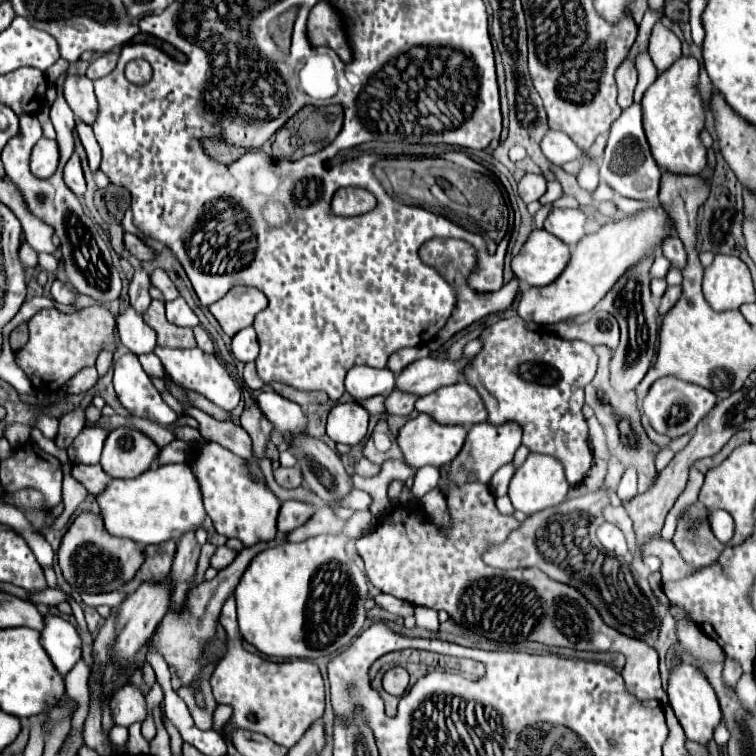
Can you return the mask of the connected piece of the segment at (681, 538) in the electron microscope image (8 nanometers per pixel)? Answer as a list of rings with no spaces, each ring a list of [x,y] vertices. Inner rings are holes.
[[[702,503],[690,505],[682,513],[674,533],[674,547],[682,559],[694,567],[706,567],[708,563],[714,563],[724,549],[724,545],[712,535],[712,529],[708,527],[708,511],[710,509]]]

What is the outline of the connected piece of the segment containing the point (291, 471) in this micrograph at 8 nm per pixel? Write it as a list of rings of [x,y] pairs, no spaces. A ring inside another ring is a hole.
[[[278,467],[274,469],[274,479],[284,489],[296,489],[302,485],[302,473],[298,467]]]

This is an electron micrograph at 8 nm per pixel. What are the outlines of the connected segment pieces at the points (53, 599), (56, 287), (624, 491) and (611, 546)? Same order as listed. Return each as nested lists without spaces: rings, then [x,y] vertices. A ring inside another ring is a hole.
[[[46,589],[46,591],[40,591],[40,593],[34,593],[30,597],[32,603],[44,603],[44,605],[50,605],[50,607],[56,607],[58,603],[62,601],[68,601],[68,595],[64,591],[58,591],[58,589]]]
[[[54,281],[52,283],[52,299],[58,301],[58,303],[64,303],[64,305],[72,305],[74,291],[68,285],[64,285],[60,281]]]
[[[628,469],[622,475],[618,491],[620,491],[620,497],[634,497],[636,495],[636,471],[634,469]]]
[[[602,523],[598,527],[598,539],[600,539],[600,543],[604,545],[606,551],[612,551],[618,557],[624,557],[628,553],[628,545],[626,545],[624,533],[612,523]]]

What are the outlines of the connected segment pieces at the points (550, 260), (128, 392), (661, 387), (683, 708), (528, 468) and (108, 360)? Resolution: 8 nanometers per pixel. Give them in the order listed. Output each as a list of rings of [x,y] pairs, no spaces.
[[[534,229],[520,253],[512,257],[512,273],[522,285],[542,287],[552,283],[566,267],[570,247],[544,229]]]
[[[114,367],[114,389],[122,405],[140,419],[156,423],[174,423],[176,413],[170,409],[142,367]]]
[[[662,377],[658,379],[652,387],[648,397],[642,403],[642,409],[646,413],[646,417],[650,419],[650,425],[654,427],[656,433],[668,435],[672,439],[684,435],[684,433],[692,433],[698,425],[698,421],[716,405],[716,395],[700,385],[694,383],[686,383],[680,381],[676,377]]]
[[[680,663],[678,667],[674,667],[670,673],[670,681],[668,681],[668,699],[670,699],[670,705],[682,725],[686,737],[700,745],[708,745],[714,737],[714,729],[720,725],[722,711],[720,711],[716,693],[710,687],[704,673],[690,663]]]
[[[530,453],[526,457],[526,461],[522,463],[522,467],[516,469],[510,487],[508,487],[508,497],[514,505],[514,509],[526,513],[526,515],[534,515],[538,511],[544,511],[548,507],[556,507],[560,505],[566,495],[568,495],[568,481],[564,477],[564,467],[558,459],[550,457],[550,455],[540,455],[540,453]]]
[[[102,351],[102,353],[100,353],[100,357],[98,357],[98,361],[96,361],[98,379],[102,379],[102,377],[108,373],[110,365],[112,365],[112,353],[110,353],[110,351]]]

